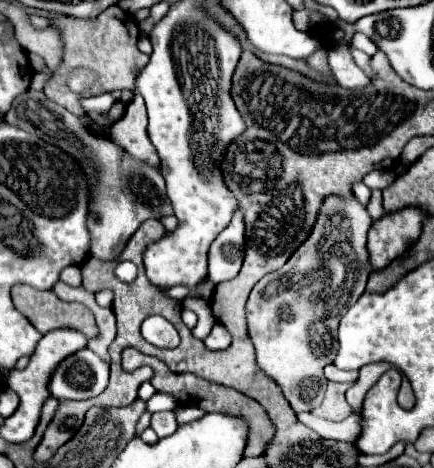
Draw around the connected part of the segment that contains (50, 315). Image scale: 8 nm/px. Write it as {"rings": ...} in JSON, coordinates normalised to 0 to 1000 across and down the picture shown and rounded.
{"rings":[[[69,611],[28,615],[32,654],[69,684],[83,701],[97,701],[97,714],[120,701],[184,701],[203,722],[221,718],[221,692],[212,667],[189,650],[166,650],[138,641],[120,620],[92,624]]]}

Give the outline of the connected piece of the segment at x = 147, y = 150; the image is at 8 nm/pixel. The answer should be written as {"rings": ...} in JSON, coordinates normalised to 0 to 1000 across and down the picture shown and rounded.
{"rings":[[[309,201],[309,214],[300,218],[300,226],[290,226],[290,244],[276,252],[276,261],[258,269],[258,299],[318,342],[364,355],[369,342],[336,286],[336,265],[341,265],[336,222],[318,201]]]}

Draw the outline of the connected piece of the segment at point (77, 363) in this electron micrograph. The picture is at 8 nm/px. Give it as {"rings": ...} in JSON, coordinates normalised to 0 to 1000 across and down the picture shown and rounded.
{"rings":[[[207,744],[147,765],[111,816],[115,846],[134,855],[198,855],[244,833],[253,782]]]}

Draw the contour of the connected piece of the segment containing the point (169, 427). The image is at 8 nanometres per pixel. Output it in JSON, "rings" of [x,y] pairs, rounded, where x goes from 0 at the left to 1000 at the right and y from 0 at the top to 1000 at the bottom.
{"rings":[[[359,880],[359,885],[350,885],[346,910],[359,919],[359,927],[364,927],[369,936],[401,927],[406,915],[410,915],[406,893],[401,893],[401,880]]]}

